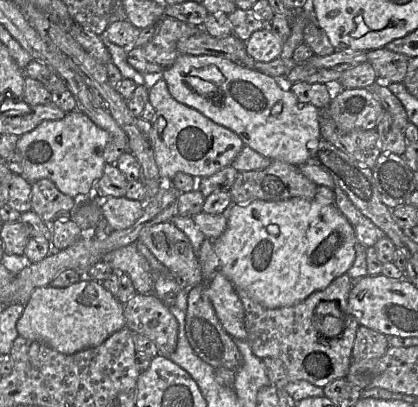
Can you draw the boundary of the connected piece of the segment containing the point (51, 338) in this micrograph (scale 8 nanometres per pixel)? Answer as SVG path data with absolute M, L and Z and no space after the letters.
M80 280L68 287L36 288L17 321L20 336L42 342L63 354L97 347L113 333L126 327L123 304L100 282Z

